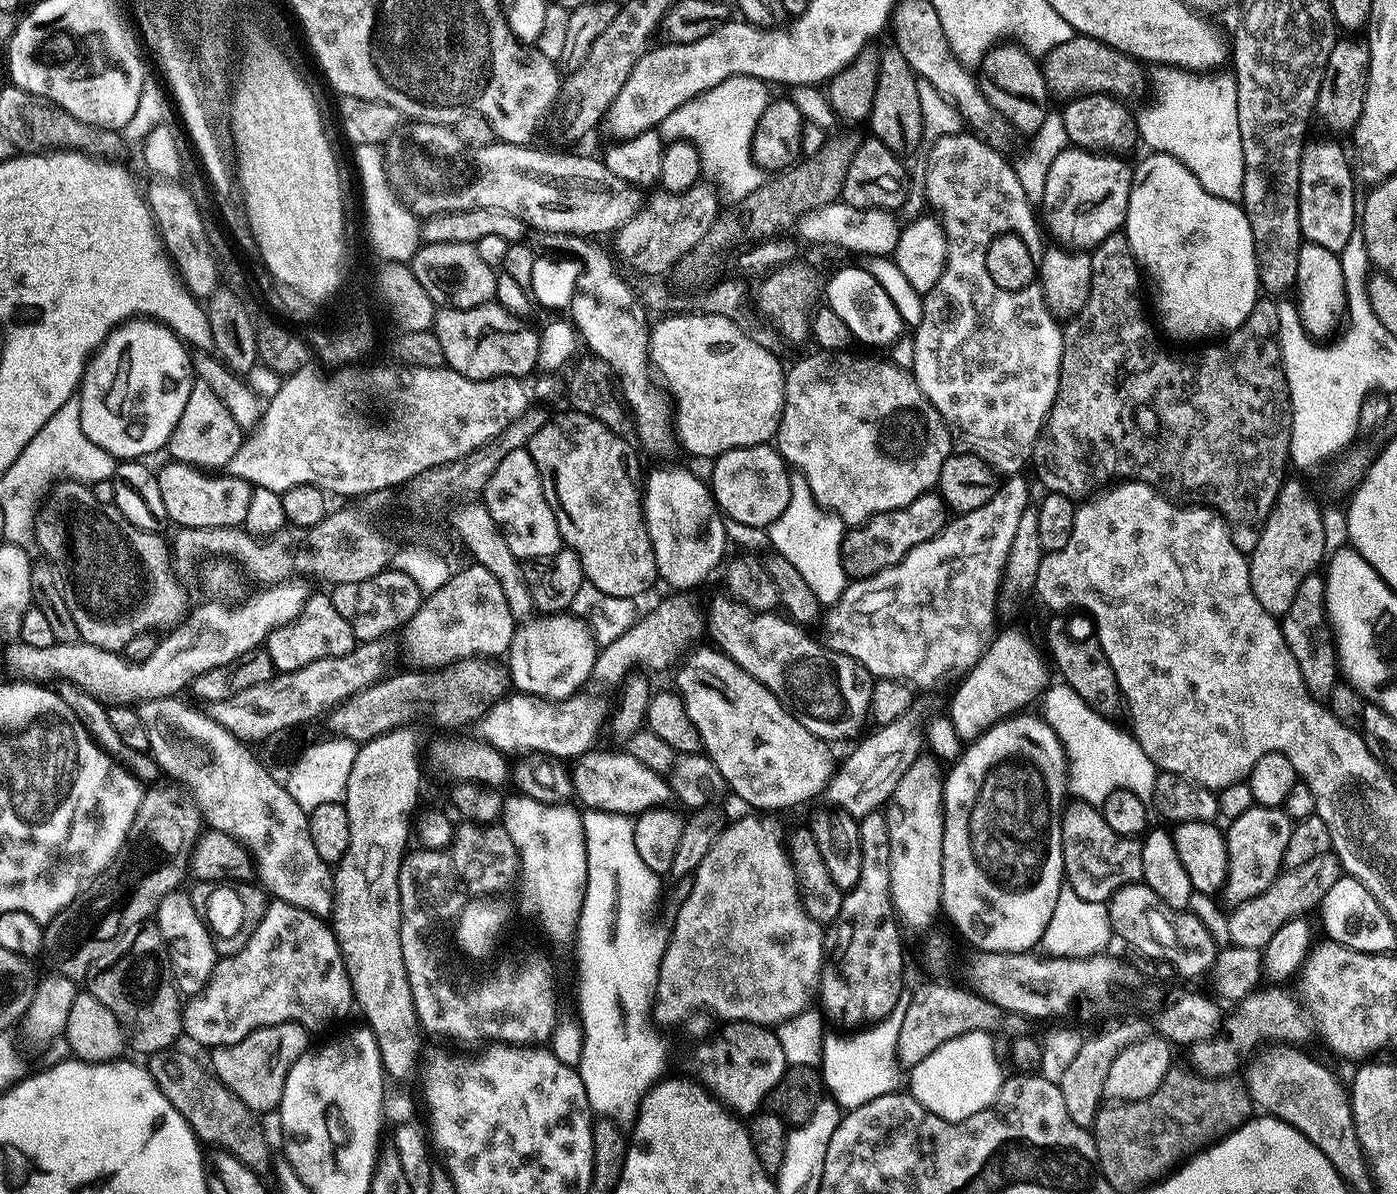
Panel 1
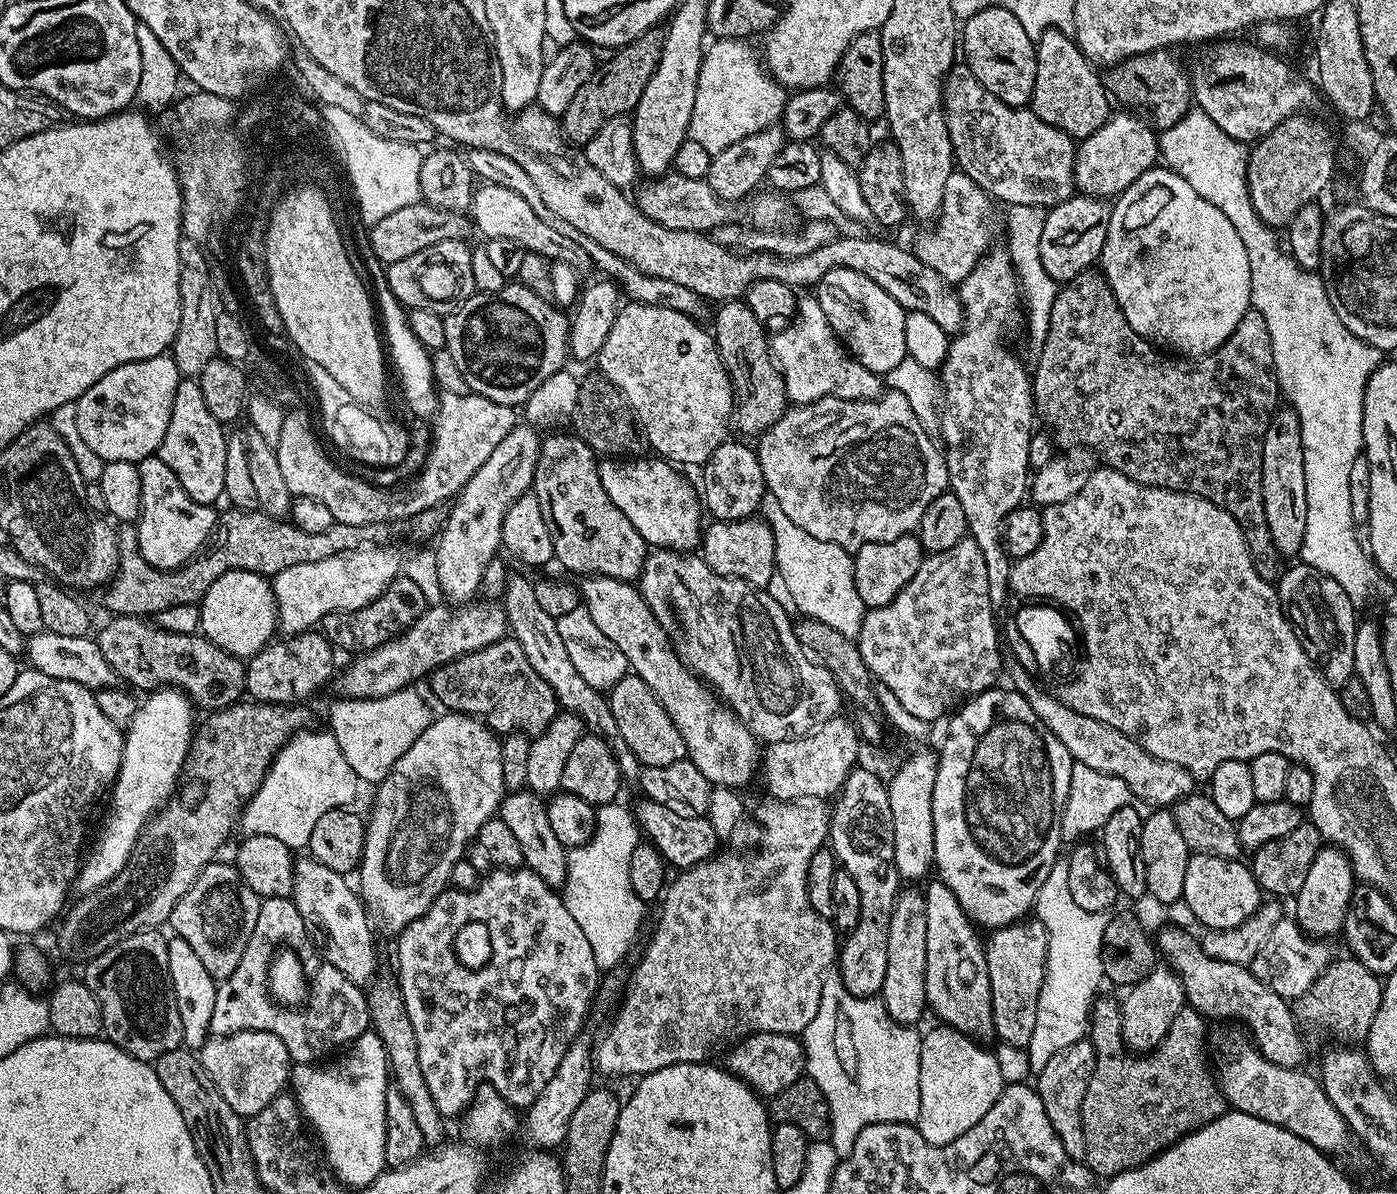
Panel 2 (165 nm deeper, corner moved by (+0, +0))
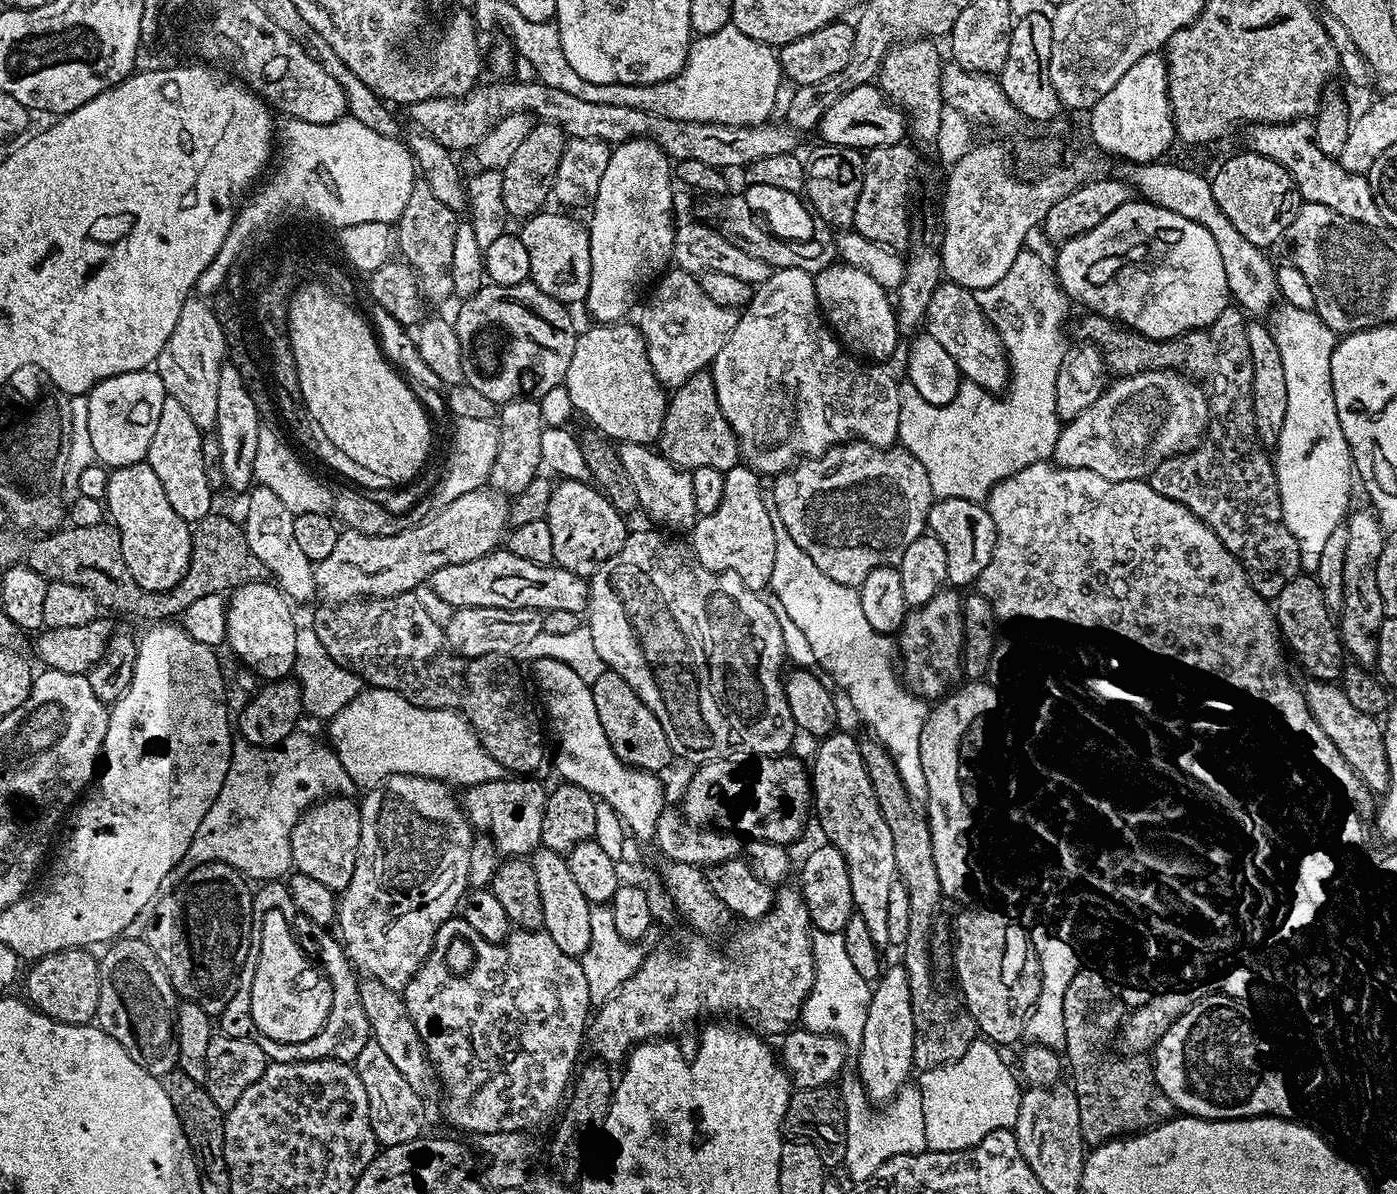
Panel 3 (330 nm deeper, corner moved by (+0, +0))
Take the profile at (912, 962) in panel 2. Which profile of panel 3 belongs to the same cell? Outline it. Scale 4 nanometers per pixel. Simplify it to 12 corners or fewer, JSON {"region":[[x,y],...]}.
{"region":[[902,966],[871,991],[856,1068],[888,1102],[914,1072],[914,1012]]}

